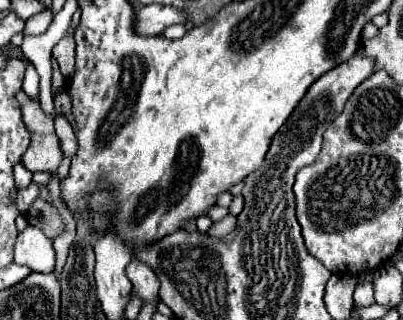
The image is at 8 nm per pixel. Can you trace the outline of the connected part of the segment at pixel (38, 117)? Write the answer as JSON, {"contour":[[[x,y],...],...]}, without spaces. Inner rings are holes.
{"contour":[[[22,90],[16,94],[16,100],[30,132],[30,146],[22,154],[24,168],[30,172],[56,172],[62,150],[60,140],[54,134],[54,116],[42,110],[38,98],[30,98]]]}

